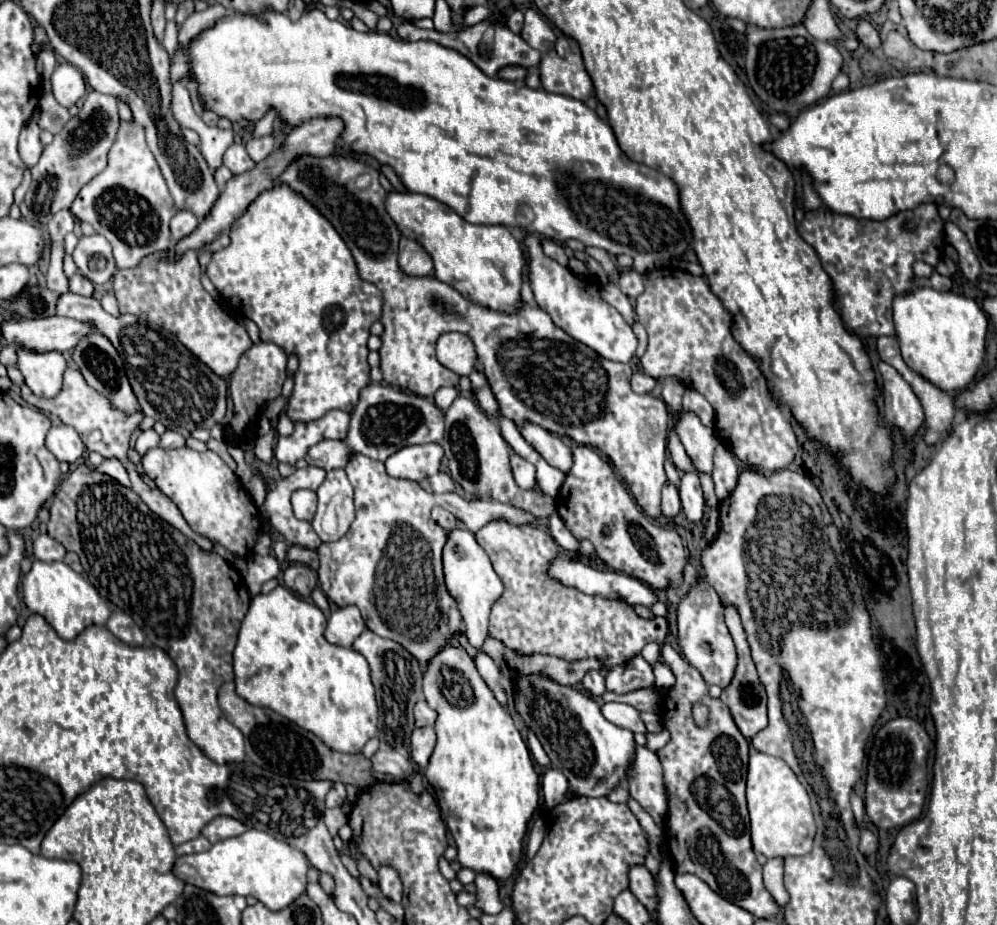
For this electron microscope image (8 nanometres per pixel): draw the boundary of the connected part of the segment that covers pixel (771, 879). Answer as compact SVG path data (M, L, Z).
M771 858L765 862L763 880L765 880L765 888L775 898L775 902L779 906L785 906L789 900L789 894L783 886L783 860L781 858Z

